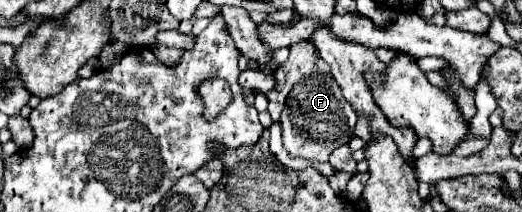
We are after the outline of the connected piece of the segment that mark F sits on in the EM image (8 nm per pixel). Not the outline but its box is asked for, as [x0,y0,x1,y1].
[281,73,357,163]

